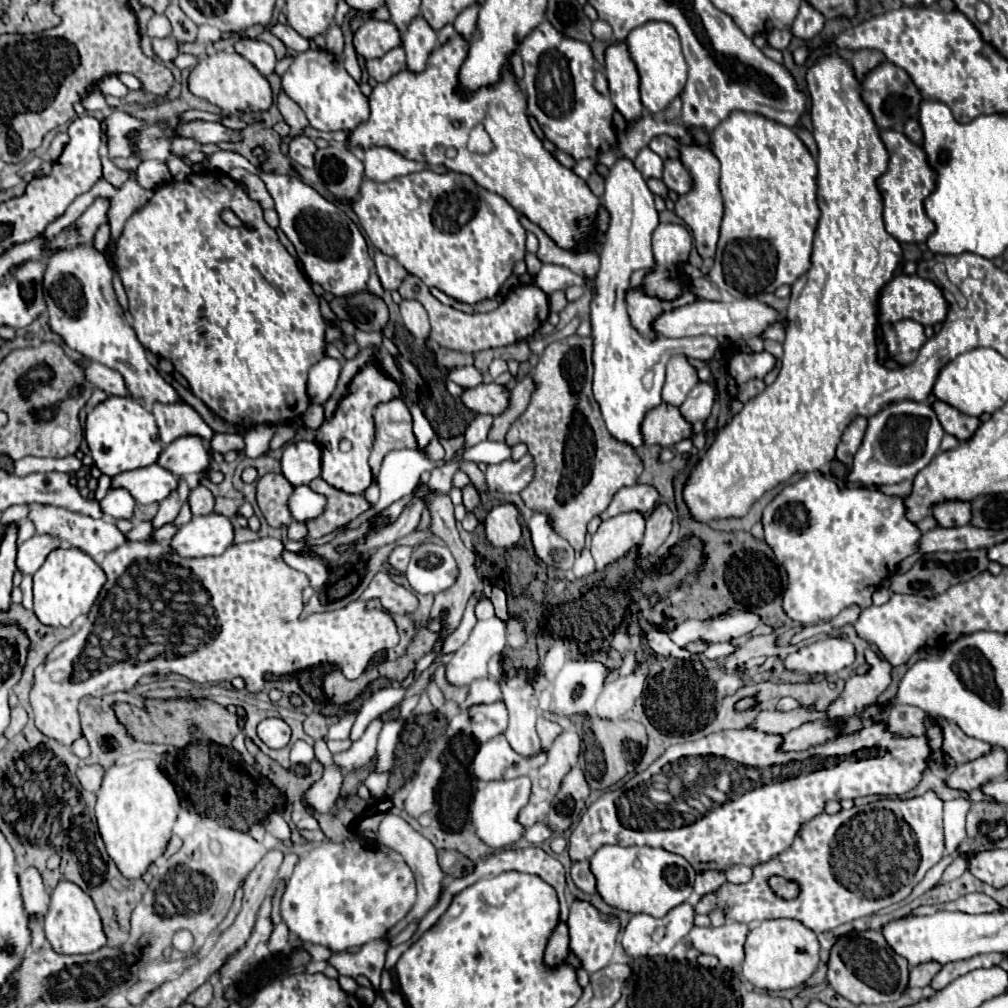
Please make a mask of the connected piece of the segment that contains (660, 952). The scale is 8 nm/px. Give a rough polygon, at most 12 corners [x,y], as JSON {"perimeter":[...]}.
{"perimeter":[[694,908],[634,914],[622,946],[633,958],[686,958]]}

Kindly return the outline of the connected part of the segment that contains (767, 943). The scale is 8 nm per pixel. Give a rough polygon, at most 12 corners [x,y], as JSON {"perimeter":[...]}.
{"perimeter":[[798,920],[750,930],[742,974],[756,988],[800,988],[820,964]]}

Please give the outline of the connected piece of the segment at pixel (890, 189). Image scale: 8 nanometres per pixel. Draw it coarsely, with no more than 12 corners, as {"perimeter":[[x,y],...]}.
{"perimeter":[[902,132],[880,136],[890,154],[878,180],[886,230],[926,242],[934,190],[926,152]]}

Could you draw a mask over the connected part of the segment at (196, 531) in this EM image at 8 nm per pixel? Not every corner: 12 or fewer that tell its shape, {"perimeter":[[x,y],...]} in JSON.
{"perimeter":[[220,514],[194,516],[170,548],[182,558],[220,556],[234,528]]}

